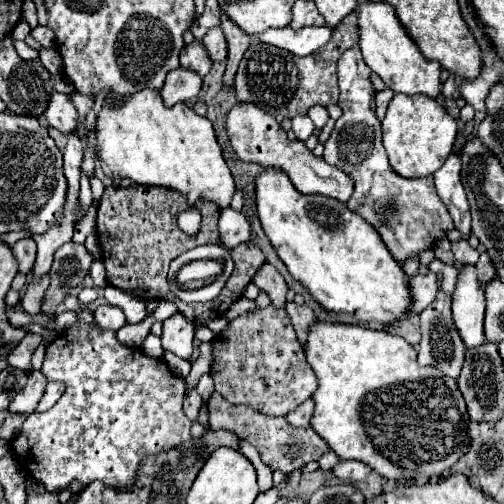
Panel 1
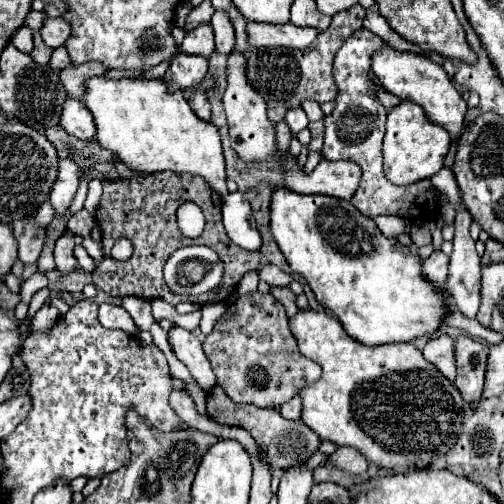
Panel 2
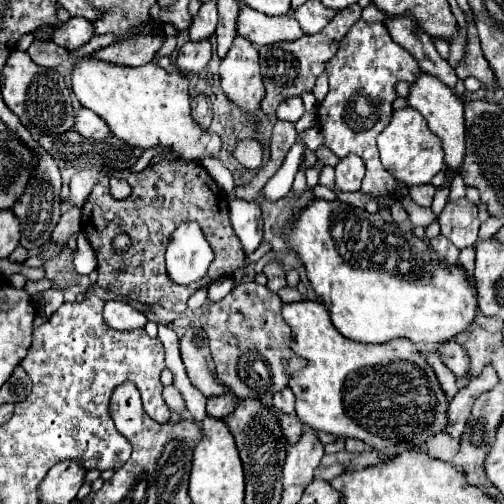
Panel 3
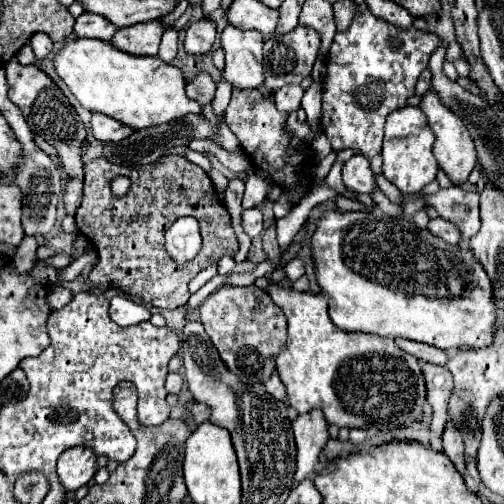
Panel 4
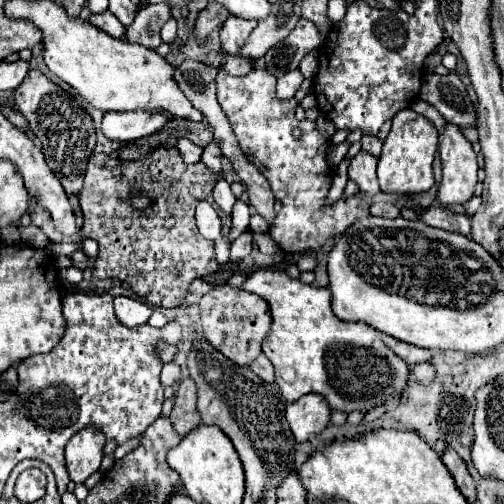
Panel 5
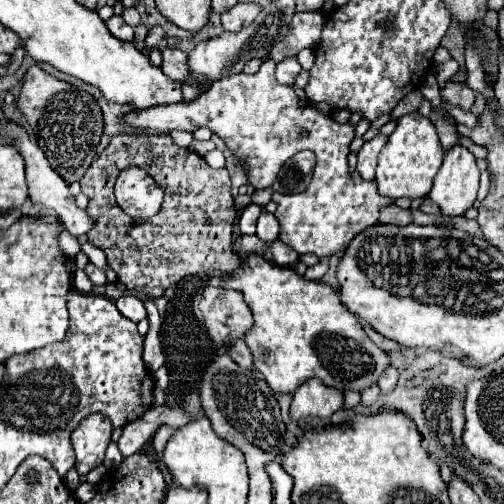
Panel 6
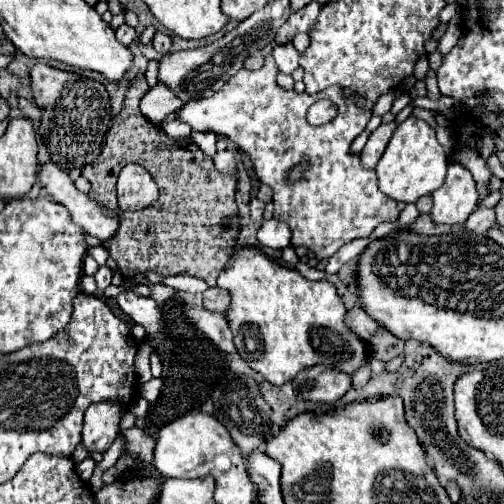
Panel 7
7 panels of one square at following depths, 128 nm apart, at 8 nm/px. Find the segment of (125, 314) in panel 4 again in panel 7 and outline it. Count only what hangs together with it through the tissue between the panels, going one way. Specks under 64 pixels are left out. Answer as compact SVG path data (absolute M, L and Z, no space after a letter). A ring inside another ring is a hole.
M128 290L122 292L116 302L124 310L124 314L136 324L142 324L148 334L156 334L160 330L160 308L152 298L142 298Z

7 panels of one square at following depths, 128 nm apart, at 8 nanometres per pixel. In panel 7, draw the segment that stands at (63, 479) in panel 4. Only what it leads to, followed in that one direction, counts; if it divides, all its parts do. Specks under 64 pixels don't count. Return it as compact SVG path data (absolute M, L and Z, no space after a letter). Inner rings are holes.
M110 402L92 404L86 410L84 428L82 428L82 444L90 456L94 452L104 454L110 448L110 444L120 432L118 428L120 418L122 418L122 410Z

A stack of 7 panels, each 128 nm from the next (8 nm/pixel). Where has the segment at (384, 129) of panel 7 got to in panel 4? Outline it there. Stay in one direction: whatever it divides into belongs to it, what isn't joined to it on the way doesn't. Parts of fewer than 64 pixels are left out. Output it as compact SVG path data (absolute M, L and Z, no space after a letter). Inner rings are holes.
M352 156L348 162L342 166L342 180L346 188L358 192L358 194L368 194L374 188L374 174L370 170L370 164L364 156ZM456 186L448 190L440 190L436 194L424 194L428 198L428 206L438 210L442 220L454 222L460 228L462 246L468 246L472 234L480 230L480 206L476 192L464 192Z

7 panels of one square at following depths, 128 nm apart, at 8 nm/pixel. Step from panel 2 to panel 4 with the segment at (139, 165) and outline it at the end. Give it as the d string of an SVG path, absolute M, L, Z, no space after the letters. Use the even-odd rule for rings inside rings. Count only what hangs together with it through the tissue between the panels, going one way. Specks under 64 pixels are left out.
M76 38L74 42L68 42L58 52L54 64L56 64L58 76L66 82L70 92L78 98L78 102L86 110L106 114L132 130L144 130L144 128L152 128L158 124L170 124L174 120L184 118L188 112L202 110L196 100L190 100L186 96L186 80L184 80L182 70L172 64L162 62L158 56L132 56L96 38Z

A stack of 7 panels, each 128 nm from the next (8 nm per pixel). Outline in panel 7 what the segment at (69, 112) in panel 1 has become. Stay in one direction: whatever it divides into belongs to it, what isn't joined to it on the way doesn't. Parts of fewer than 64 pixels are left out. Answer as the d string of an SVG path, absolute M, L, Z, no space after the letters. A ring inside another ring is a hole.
M268 54L264 60L264 66L258 72L248 72L242 68L214 96L190 100L180 110L176 110L176 118L180 122L188 124L194 132L214 132L222 138L228 138L236 148L240 148L250 158L260 184L272 188L274 218L280 222L286 222L292 228L290 244L294 248L304 246L310 252L314 252L318 258L332 258L346 242L352 242L356 238L368 238L378 224L394 222L400 216L400 212L396 208L396 200L392 200L390 196L384 196L380 192L376 172L362 168L360 156L350 154L352 140L366 128L368 120L372 118L372 112L356 108L352 98L344 98L342 88L338 88L338 86L328 88L322 94L308 96L308 94L298 94L294 90L288 92L288 90L280 88L276 82L276 76L278 76L278 68L272 60L272 54ZM320 98L322 100L338 100L338 116L322 126L312 126L306 122L306 112ZM304 158L310 162L306 176L292 186L284 186L284 174Z

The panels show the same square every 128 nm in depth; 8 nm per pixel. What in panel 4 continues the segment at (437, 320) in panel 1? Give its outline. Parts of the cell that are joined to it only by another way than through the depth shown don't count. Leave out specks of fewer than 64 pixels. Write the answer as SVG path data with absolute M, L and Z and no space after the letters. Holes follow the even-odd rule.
M422 362L422 370L426 376L428 402L432 406L432 422L430 428L440 436L446 424L448 400L452 396L452 374L444 366L436 366L430 362Z

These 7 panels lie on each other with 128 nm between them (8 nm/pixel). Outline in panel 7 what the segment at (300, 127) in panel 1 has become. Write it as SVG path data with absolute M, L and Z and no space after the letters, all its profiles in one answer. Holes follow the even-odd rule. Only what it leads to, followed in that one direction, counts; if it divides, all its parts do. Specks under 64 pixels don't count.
M286 44L286 46L276 46L274 48L274 60L276 60L276 66L282 74L292 74L296 68L298 68L298 60L300 60L300 54L296 52L296 48L292 44Z

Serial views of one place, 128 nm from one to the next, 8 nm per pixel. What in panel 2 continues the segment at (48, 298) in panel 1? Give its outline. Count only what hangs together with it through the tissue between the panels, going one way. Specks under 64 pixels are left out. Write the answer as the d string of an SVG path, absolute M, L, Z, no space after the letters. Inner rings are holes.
M64 232L64 236L60 236L60 240L56 242L54 248L54 260L56 260L56 270L58 276L70 276L76 270L76 256L74 256L74 236L70 232ZM44 304L34 318L30 320L30 330L32 332L40 332L40 330L52 330L58 322L58 316L54 316L54 306L52 304Z

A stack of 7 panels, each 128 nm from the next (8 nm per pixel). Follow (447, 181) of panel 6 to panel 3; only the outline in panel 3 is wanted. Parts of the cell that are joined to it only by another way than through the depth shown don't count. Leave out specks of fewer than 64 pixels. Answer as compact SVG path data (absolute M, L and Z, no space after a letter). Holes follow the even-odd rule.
M418 72L416 80L410 82L410 94L406 96L406 100L426 118L428 128L442 138L446 164L452 170L458 170L464 160L464 102L442 80L426 72Z

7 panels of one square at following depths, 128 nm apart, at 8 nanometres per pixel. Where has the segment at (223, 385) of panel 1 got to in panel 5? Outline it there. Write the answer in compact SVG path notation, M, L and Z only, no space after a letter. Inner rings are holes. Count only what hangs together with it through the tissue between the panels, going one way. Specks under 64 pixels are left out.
M228 284L214 286L208 294L202 296L200 316L206 340L234 364L246 368L262 354L264 336L268 336L272 328L272 312L268 308L268 302L264 302L264 298L256 294L250 294L242 288L234 288Z

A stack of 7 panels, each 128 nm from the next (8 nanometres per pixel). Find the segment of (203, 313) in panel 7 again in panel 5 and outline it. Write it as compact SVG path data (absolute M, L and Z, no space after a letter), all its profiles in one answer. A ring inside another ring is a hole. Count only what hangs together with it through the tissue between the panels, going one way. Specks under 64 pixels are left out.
M260 356L250 370L254 370L254 374L260 376L264 382L274 382L274 368L266 356Z

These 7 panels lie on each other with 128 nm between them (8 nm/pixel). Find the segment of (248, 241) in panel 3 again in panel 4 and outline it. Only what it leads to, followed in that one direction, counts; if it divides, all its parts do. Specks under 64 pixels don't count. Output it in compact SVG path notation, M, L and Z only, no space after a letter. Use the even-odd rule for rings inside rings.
M250 208L242 212L242 228L250 238L262 234L262 212L258 208Z

